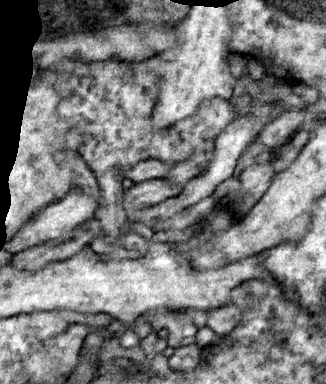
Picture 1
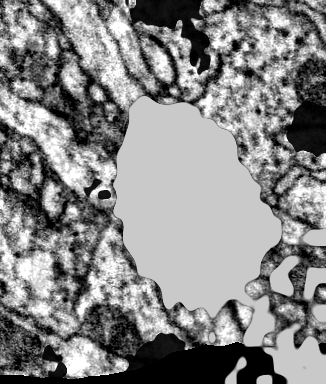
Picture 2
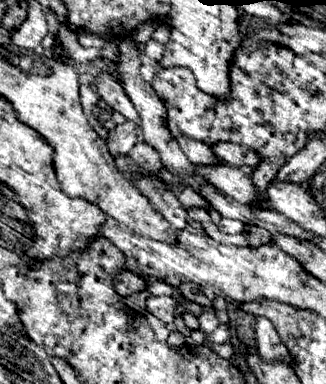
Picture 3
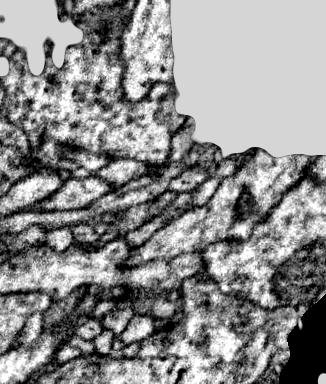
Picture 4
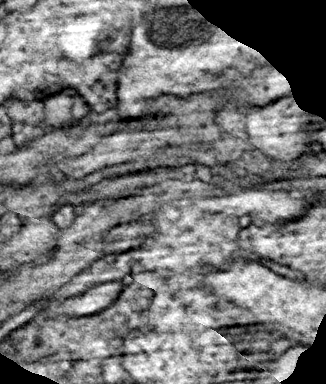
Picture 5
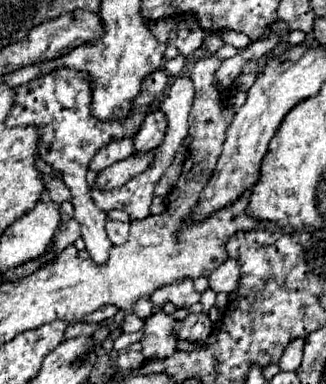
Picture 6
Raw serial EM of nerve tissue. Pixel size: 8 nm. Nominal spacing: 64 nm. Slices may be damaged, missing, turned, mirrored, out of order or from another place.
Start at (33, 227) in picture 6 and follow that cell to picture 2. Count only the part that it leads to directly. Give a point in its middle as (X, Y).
(161, 65)

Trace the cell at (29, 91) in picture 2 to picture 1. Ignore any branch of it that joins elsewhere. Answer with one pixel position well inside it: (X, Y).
(59, 358)

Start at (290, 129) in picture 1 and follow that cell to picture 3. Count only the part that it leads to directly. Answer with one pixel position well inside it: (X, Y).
(115, 97)

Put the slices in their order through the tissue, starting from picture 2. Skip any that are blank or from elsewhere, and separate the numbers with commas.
2, 5, 4, 3, 1, 6

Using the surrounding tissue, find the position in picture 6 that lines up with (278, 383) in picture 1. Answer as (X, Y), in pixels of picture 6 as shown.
(292, 323)

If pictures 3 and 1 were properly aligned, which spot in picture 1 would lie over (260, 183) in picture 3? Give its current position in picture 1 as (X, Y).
(109, 193)

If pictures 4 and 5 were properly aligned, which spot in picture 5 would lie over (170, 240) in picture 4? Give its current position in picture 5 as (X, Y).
(119, 149)

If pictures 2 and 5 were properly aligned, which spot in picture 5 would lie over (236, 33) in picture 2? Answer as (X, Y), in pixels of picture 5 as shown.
(153, 360)

